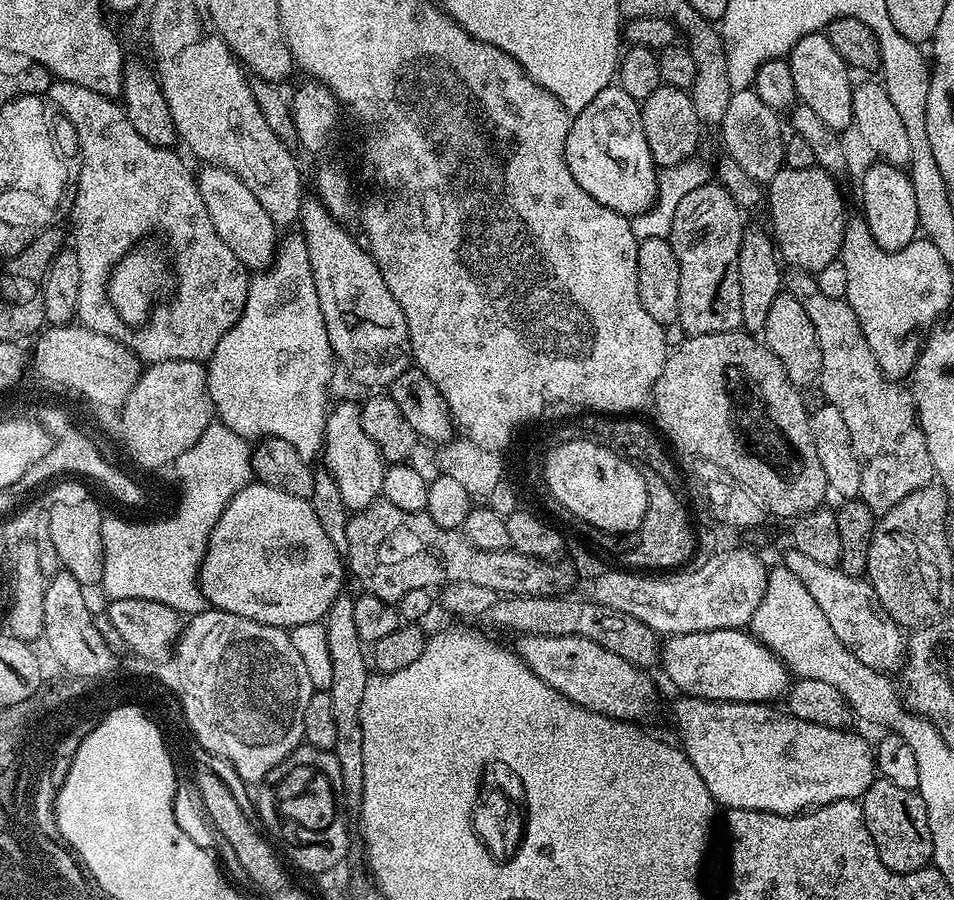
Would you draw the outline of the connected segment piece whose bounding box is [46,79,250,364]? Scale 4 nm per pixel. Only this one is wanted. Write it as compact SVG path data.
M53 79L51 83L46 91L47 99L64 111L65 118L76 127L76 136L80 139L80 173L74 176L76 197L72 200L72 240L76 243L73 245L82 273L76 320L98 334L127 341L130 328L111 304L108 282L120 260L141 243L139 240L143 236L151 232L165 232L172 243L171 263L176 263L176 297L169 304L160 304L148 317L147 323L132 332L130 347L141 361L148 364L175 360L207 362L218 342L222 342L224 335L236 325L246 306L249 270L222 242L218 230L214 230L214 222L210 222L210 214L206 214L206 202L202 202L200 188L196 185L196 176L184 165L179 151L150 146L150 142L130 126L128 115L113 97L94 94L94 90L86 90L86 86L78 86L74 82Z

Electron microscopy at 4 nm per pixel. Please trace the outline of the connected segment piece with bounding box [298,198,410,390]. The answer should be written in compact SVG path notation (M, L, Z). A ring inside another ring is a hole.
M319 198L302 202L298 228L310 254L333 357L344 363L345 370L358 383L372 388L368 390L387 389L398 374L410 367L408 327L402 306L390 294L390 286L386 286L371 252L344 229L347 227L341 221L334 219Z

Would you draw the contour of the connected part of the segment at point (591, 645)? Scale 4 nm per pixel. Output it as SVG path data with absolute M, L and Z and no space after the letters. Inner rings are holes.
M520 636L514 644L514 651L550 686L570 702L582 706L591 712L597 712L603 716L610 716L613 720L623 720L625 722L640 722L640 719L652 708L652 703L656 700L656 688L652 685L649 673L645 669L639 668L637 664L626 662L626 658L618 658L618 654L613 654L611 650L606 650L606 646L598 646L598 642L590 642L590 638L585 636Z

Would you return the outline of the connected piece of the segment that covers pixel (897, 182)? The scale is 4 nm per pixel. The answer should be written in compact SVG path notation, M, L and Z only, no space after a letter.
M883 162L875 163L865 170L860 180L860 200L864 203L862 215L870 226L870 234L874 234L874 242L878 242L882 250L902 250L911 240L917 239L920 227L914 186L904 168L895 168Z

